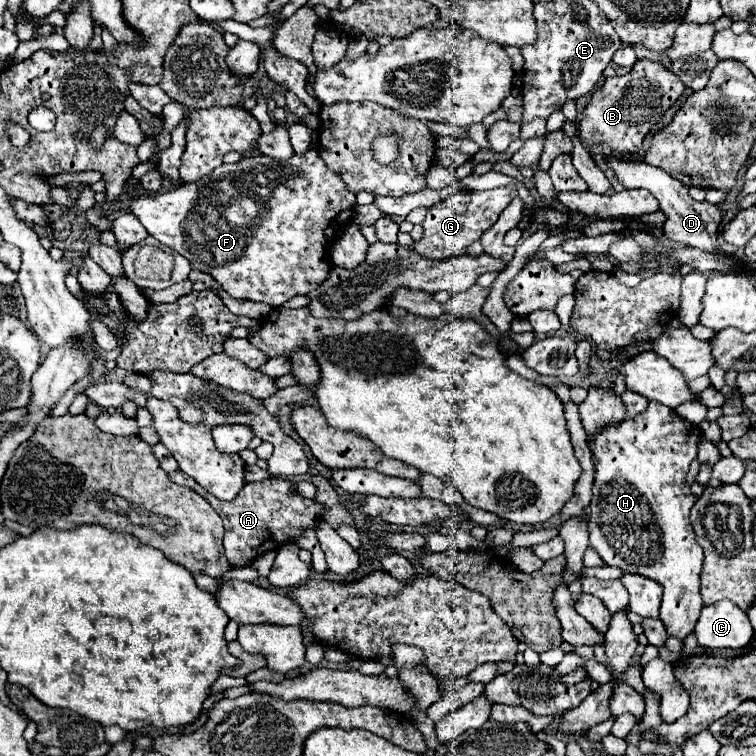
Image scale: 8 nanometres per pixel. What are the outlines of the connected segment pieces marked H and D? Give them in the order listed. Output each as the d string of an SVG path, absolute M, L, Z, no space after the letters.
M648 402L648 408L640 416L624 418L620 424L604 428L588 440L596 468L592 500L588 506L590 546L608 566L616 566L628 574L640 574L662 586L664 598L660 606L660 620L666 624L668 636L676 638L686 638L692 632L702 610L700 570L704 554L690 524L690 508L694 506L696 496L686 480L688 466L696 458L698 440L700 430L694 424L682 420L672 408L656 402Z
M606 158L608 166L614 170L616 180L632 190L632 188L646 188L650 194L654 194L654 198L660 202L660 210L668 216L666 224L664 224L664 236L682 244L682 246L692 246L707 252L716 252L716 238L718 238L718 228L722 222L722 210L718 210L716 206L708 204L708 202L696 202L688 196L688 188L678 182L676 178L672 178L670 174L666 174L664 170L656 168L656 166L648 166L642 160L620 160L620 158Z

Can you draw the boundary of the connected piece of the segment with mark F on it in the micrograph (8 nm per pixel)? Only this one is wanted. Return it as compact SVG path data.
M310 148L304 154L294 154L290 160L274 160L270 156L250 156L250 158L242 158L236 164L220 164L220 168L214 168L208 176L202 176L200 180L192 182L192 184L180 184L178 188L172 188L164 194L142 194L142 196L134 196L130 200L130 210L134 216L138 216L138 220L142 222L142 226L148 230L150 236L154 236L156 240L160 240L162 244L166 244L168 248L172 248L174 252L182 254L184 258L190 260L192 270L200 270L210 274L224 292L228 292L232 298L236 300L249 300L252 302L264 302L272 308L280 308L284 302L288 302L294 296L302 296L302 294L310 294L318 284L322 284L328 278L330 272L330 264L326 260L326 246L334 240L336 232L350 224L352 220L352 210L356 204L356 194L352 194L344 180L332 172L330 168L326 168L324 160L320 158L320 152Z

